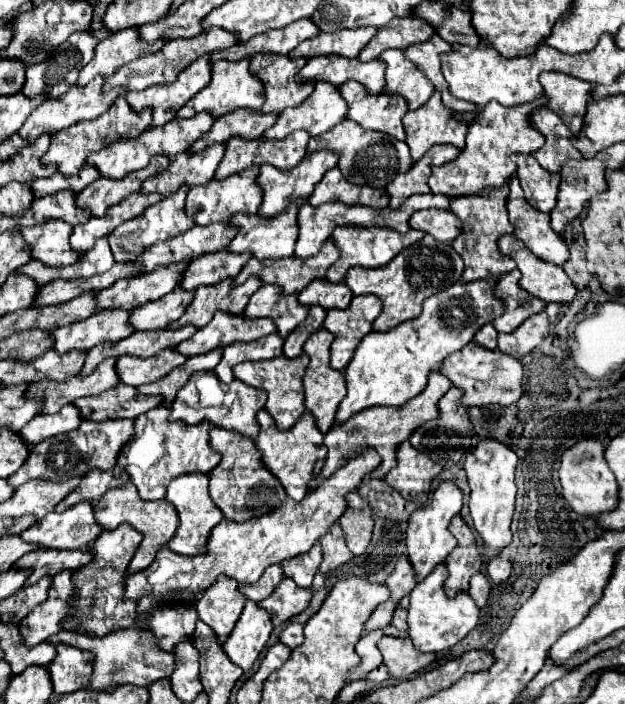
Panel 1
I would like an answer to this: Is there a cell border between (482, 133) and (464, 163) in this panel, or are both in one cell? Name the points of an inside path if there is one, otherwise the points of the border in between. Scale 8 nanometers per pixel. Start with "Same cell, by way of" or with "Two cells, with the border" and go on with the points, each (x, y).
Same cell, by way of (472, 149)

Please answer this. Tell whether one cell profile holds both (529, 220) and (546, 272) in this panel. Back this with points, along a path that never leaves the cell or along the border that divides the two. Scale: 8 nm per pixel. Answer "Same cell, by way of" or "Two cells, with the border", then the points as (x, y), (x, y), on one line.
Two cells, with the border (512, 234), (516, 239), (524, 243), (534, 255), (540, 256), (540, 259), (545, 259), (550, 263), (562, 266)

